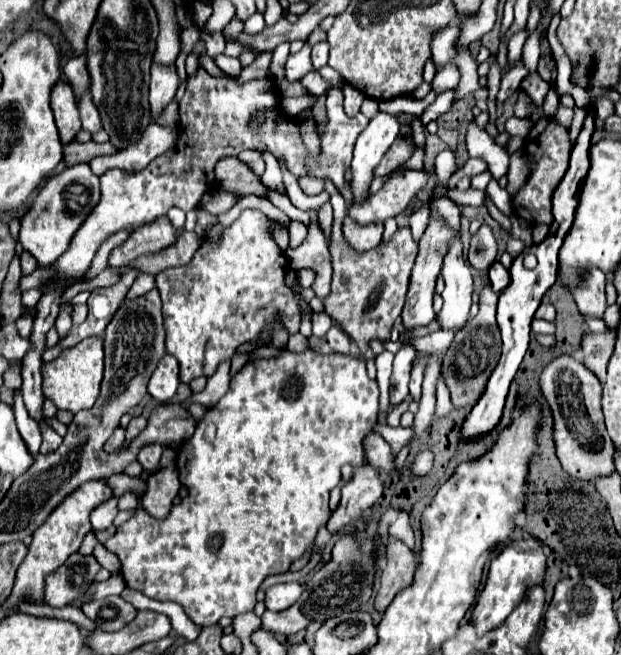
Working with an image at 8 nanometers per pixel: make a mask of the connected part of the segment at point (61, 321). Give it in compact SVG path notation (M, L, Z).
M64 304L62 312L58 314L58 320L56 320L56 330L58 330L58 334L60 334L60 340L64 340L64 336L68 336L68 330L72 328L70 314L72 314L72 308L70 308L68 304Z

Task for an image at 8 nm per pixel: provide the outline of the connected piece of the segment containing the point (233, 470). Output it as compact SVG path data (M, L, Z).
M308 348L302 354L290 352L290 350L280 350L278 356L274 358L264 358L246 364L232 380L230 380L230 390L220 398L220 402L204 414L204 418L198 422L194 436L186 442L182 452L176 458L176 466L180 472L180 482L188 488L192 496L186 496L178 506L172 508L170 516L166 520L154 520L150 518L142 508L128 520L124 522L118 532L104 544L110 552L118 554L122 562L122 576L126 580L126 586L132 590L142 592L148 598L154 600L172 600L180 604L186 614L198 624L198 626L214 626L222 616L236 616L242 612L248 612L256 604L256 590L262 584L262 580L270 574L282 574L288 570L288 566L302 558L308 546L314 542L318 530L328 522L330 518L330 490L340 484L340 468L344 464L350 464L352 468L362 468L366 464L366 452L362 446L362 440L374 430L378 422L378 382L372 380L366 372L366 360L358 356L346 356L346 354L320 354Z

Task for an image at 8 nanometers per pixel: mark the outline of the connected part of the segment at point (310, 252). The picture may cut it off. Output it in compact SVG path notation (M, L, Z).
M308 210L308 216L310 216L310 226L306 240L298 248L288 248L284 252L288 256L292 270L296 270L296 266L306 266L316 272L316 282L312 284L312 290L320 300L324 300L330 294L330 280L332 280L330 252L326 238L318 228L318 210Z

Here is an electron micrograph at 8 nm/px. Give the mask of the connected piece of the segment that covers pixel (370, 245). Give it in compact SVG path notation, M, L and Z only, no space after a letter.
M347 215L344 218L342 230L345 240L356 252L370 252L380 244L384 226L382 226L382 222L372 222L368 226L360 226Z

